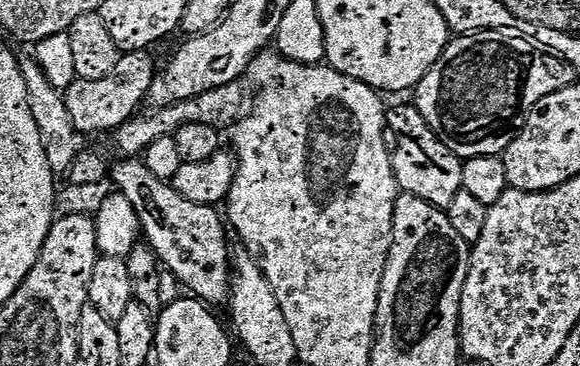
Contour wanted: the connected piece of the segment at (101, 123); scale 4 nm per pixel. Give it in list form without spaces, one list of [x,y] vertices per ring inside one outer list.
[[[147,51],[123,53],[117,67],[105,75],[105,79],[80,81],[76,79],[63,93],[63,102],[73,121],[73,127],[81,135],[87,133],[110,134],[140,112],[139,104],[147,101],[147,92],[157,72],[157,64]]]

